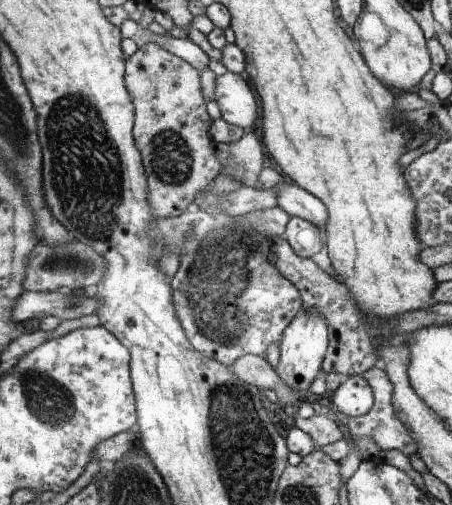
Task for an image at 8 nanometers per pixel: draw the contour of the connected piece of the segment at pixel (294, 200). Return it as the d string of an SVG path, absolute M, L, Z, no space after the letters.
M284 179L274 188L279 189L280 209L287 211L291 216L298 216L316 224L321 229L322 235L327 235L329 209L326 209L323 200L288 179Z

